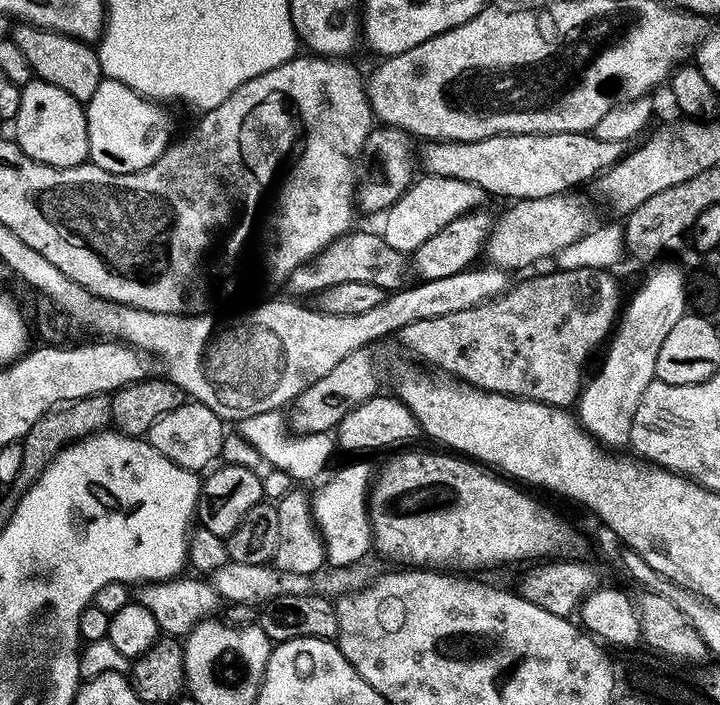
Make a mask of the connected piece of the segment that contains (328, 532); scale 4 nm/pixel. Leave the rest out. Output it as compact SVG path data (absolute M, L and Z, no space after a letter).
M348 464L338 469L316 493L311 493L312 518L320 529L327 563L333 569L359 565L360 559L373 551L372 524L368 520L368 493L373 479L373 469L364 464Z

